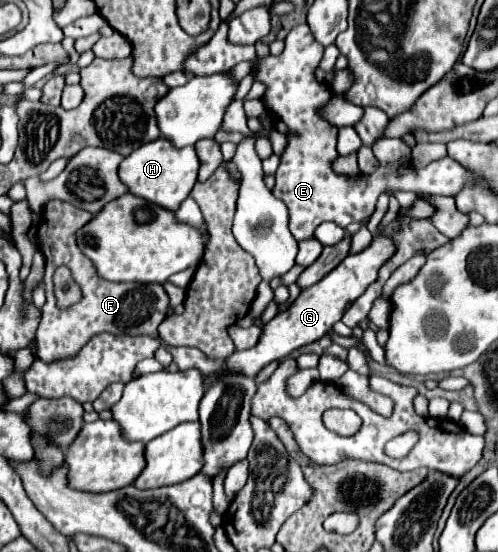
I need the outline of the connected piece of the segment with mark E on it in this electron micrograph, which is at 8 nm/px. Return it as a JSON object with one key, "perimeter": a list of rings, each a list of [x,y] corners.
{"perimeter":[[[220,24],[216,34],[210,42],[198,46],[194,52],[188,54],[184,60],[184,70],[192,72],[194,76],[210,76],[228,72],[232,66],[240,62],[252,62],[252,76],[256,82],[266,86],[262,96],[264,108],[272,112],[278,120],[288,126],[286,134],[286,148],[280,156],[280,166],[276,170],[276,184],[272,194],[282,200],[290,214],[290,232],[296,240],[310,238],[322,222],[336,222],[338,226],[346,228],[352,222],[358,222],[370,216],[376,210],[376,200],[384,190],[414,190],[418,194],[446,194],[456,196],[464,186],[476,186],[480,178],[476,172],[462,166],[452,158],[440,158],[430,162],[422,170],[408,172],[400,176],[398,172],[380,166],[372,174],[358,174],[358,176],[340,176],[334,172],[332,164],[338,158],[336,150],[336,134],[338,128],[332,126],[326,118],[322,118],[320,110],[332,100],[334,92],[328,84],[320,82],[314,74],[316,64],[322,58],[324,46],[316,42],[308,24],[294,26],[286,36],[286,48],[280,56],[264,56],[260,58],[254,52],[254,46],[236,46],[230,44],[226,38],[226,24]]]}

